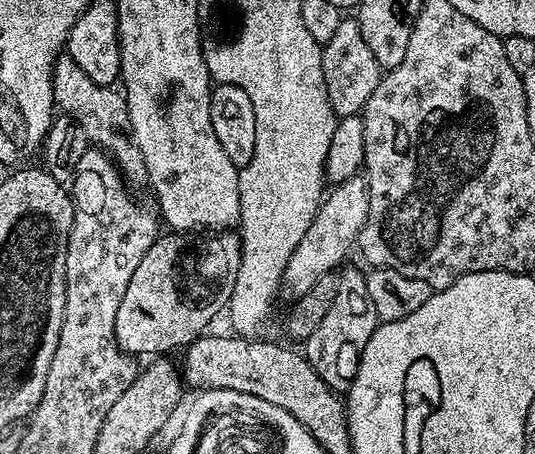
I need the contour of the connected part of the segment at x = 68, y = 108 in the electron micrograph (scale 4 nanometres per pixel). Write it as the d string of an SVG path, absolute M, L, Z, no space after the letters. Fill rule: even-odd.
M67 53L57 58L56 64L52 66L52 88L54 89L53 104L63 114L69 115L82 129L86 129L89 140L97 148L103 149L114 160L117 169L120 170L121 178L129 188L149 186L148 174L146 173L146 161L142 161L142 149L132 140L131 134L126 130L128 127L128 101L115 86L103 87L94 82L80 66Z

